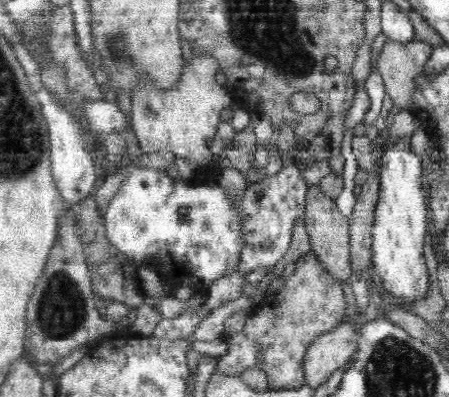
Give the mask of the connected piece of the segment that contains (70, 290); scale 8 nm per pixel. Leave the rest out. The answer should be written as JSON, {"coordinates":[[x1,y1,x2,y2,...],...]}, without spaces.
{"coordinates":[[69,210,60,220,59,238,53,243,43,274,37,279,26,310,25,355,35,364,55,364,81,345,99,336,112,335,120,325,103,319,95,306,90,269,84,245,76,234,75,218]]}

